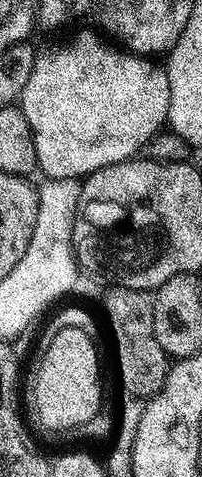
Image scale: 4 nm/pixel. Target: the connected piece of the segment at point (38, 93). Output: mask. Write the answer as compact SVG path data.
M82 29L86 30L80 31L75 38L70 38L67 42L60 43L59 46L50 46L47 50L39 49L35 53L32 76L28 76L28 84L24 84L24 92L20 99L21 112L28 120L30 131L34 137L34 148L36 160L38 161L37 169L39 171L43 170L43 175L46 178L76 178L82 180L87 176L93 176L100 168L104 168L108 164L125 162L126 159L133 158L155 134L159 133L167 125L170 116L170 85L168 84L168 76L159 63L158 66L154 63L157 61L140 54L132 54L125 48L119 48L93 29Z

